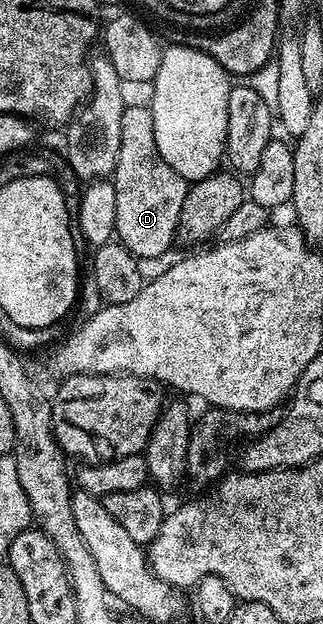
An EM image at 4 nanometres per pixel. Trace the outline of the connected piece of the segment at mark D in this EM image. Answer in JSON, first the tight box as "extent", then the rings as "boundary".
{"extent":[111,104,190,262],"boundary":[[[140,104],[125,107],[122,114],[122,146],[118,146],[116,171],[111,177],[118,198],[115,239],[141,262],[156,260],[168,252],[176,240],[176,227],[182,214],[182,202],[190,187],[158,154],[154,142],[154,118],[151,107]]]}

